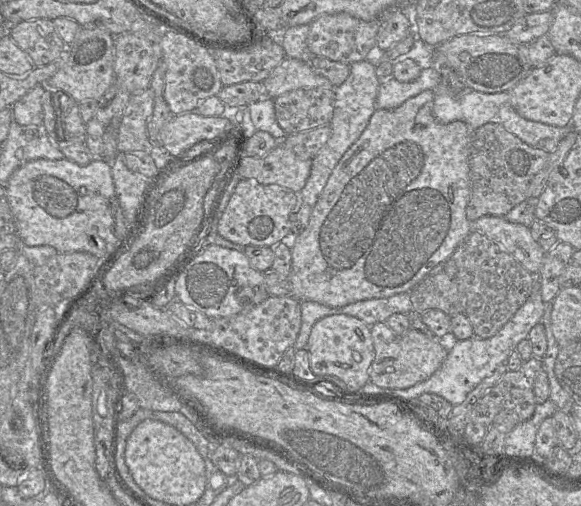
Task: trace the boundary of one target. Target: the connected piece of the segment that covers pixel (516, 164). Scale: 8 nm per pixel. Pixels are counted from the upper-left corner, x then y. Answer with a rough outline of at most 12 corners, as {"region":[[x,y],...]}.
{"region":[[499,124],[471,130],[467,219],[528,199],[549,154]]}

